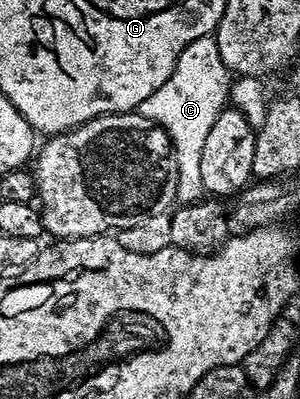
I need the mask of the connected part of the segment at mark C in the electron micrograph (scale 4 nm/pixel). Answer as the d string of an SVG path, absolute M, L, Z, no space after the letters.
M206 34L184 48L169 80L165 80L165 84L161 84L161 88L157 88L157 92L153 92L153 96L149 96L149 100L145 100L138 108L138 113L150 122L156 122L171 137L171 147L175 149L179 169L176 203L194 203L204 197L201 151L205 149L205 139L213 128L213 120L217 120L217 116L228 105L232 81L233 75L221 60L214 37Z

